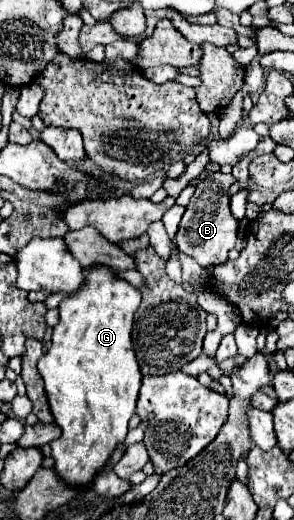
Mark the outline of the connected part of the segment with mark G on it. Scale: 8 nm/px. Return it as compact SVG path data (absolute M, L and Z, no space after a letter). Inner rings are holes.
M93 266L93 268L89 270L87 278L85 278L83 288L81 288L75 296L63 300L63 304L59 306L59 316L61 316L61 320L59 320L59 324L53 328L51 348L49 348L49 352L37 362L37 370L39 370L39 374L41 374L43 382L45 382L45 394L47 394L47 400L49 400L49 410L51 410L51 414L53 414L53 422L61 428L61 438L57 438L57 440L53 440L53 442L49 444L49 446L51 446L51 456L53 456L53 460L55 460L53 470L55 470L55 474L59 474L59 478L61 478L67 486L71 486L71 488L91 488L93 478L97 476L97 472L109 462L109 458L111 458L111 454L115 452L115 448L117 448L119 444L123 444L123 440L125 440L125 436L127 436L127 422L129 422L129 418L135 414L135 402L137 402L137 394L139 394L139 386L141 386L141 370L139 370L139 366L137 366L137 358L135 358L133 344L131 344L133 314L135 314L135 310L139 308L139 302L141 302L141 294L139 294L137 288L133 288L133 286L131 286L129 282L125 282L125 280L119 280L119 278L115 276L115 272L107 270L107 266Z

